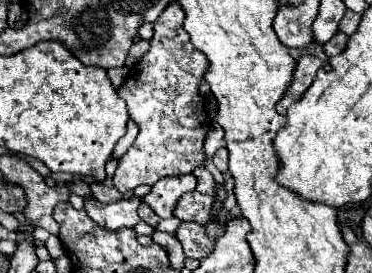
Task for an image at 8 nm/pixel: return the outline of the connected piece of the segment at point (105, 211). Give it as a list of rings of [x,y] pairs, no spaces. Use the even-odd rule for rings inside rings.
[[[89,196],[85,200],[85,212],[99,224],[109,230],[121,230],[121,228],[133,228],[141,218],[139,218],[139,206],[141,198],[133,196],[129,200],[121,200],[115,204],[103,204],[97,198]]]

